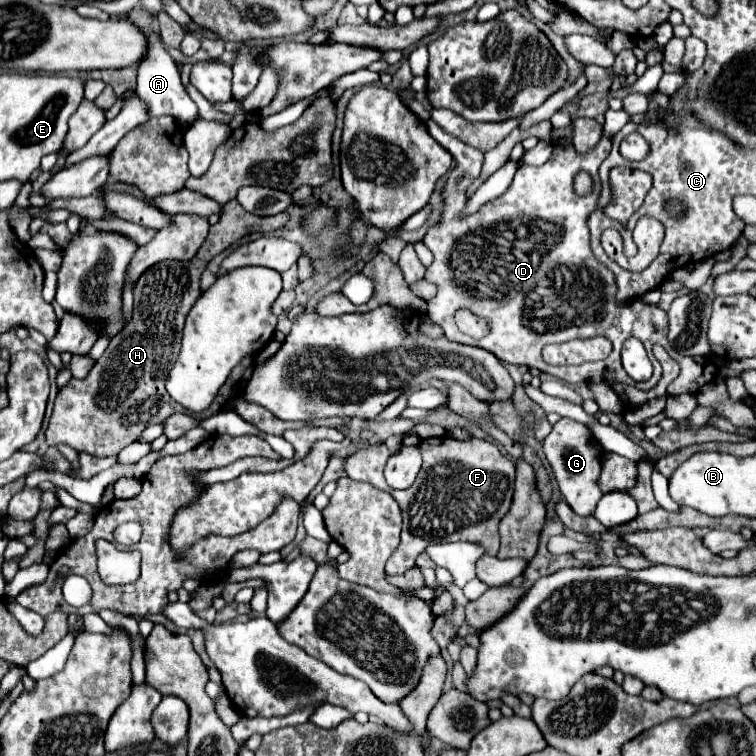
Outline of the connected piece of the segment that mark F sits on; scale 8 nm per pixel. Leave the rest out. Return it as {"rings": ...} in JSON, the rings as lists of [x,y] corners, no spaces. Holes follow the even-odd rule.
{"rings":[[[450,436],[426,438],[420,442],[420,452],[424,458],[420,474],[406,490],[394,490],[384,480],[382,470],[391,456],[384,444],[366,452],[354,452],[346,458],[344,468],[348,476],[370,482],[372,486],[392,494],[402,510],[402,540],[392,558],[386,562],[386,574],[404,574],[404,570],[414,566],[416,556],[424,552],[426,546],[438,542],[474,542],[482,546],[486,554],[496,556],[500,548],[498,524],[506,516],[514,494],[514,462],[502,456],[496,444],[480,438],[462,442]],[[450,528],[456,530],[450,534]]]}

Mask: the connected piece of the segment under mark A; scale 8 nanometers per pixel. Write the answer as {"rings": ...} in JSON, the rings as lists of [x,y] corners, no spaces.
{"rings":[[[136,6],[124,18],[128,22],[132,22],[148,40],[148,50],[142,56],[142,60],[138,62],[138,84],[136,84],[136,94],[148,106],[148,116],[150,118],[158,118],[158,116],[168,114],[168,116],[178,118],[184,124],[184,128],[188,128],[198,118],[198,108],[196,108],[196,104],[192,102],[192,98],[188,96],[186,88],[180,82],[180,72],[176,70],[174,58],[168,54],[168,50],[162,44],[162,38],[152,28],[154,14],[148,8],[144,8],[144,6]]]}

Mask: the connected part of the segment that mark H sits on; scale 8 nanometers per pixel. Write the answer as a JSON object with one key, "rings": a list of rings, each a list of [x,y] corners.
{"rings":[[[230,200],[228,204],[222,206],[222,214],[220,220],[210,226],[210,232],[202,244],[202,248],[198,250],[198,254],[190,260],[190,262],[158,262],[156,266],[150,266],[136,282],[136,290],[134,290],[134,312],[132,312],[132,320],[120,330],[120,334],[116,334],[110,340],[110,346],[106,348],[106,352],[100,356],[100,360],[94,364],[94,368],[88,372],[86,378],[76,380],[72,378],[56,396],[52,418],[45,432],[46,441],[50,446],[58,443],[70,444],[74,446],[78,452],[90,452],[94,456],[116,456],[122,446],[128,446],[130,442],[136,440],[138,432],[142,432],[142,428],[146,426],[146,422],[162,422],[168,414],[176,414],[176,412],[188,412],[184,410],[184,406],[180,406],[178,402],[172,402],[172,398],[168,398],[166,392],[166,376],[168,376],[168,368],[172,366],[172,360],[178,358],[180,352],[180,340],[182,340],[182,326],[184,326],[184,318],[190,312],[190,308],[194,306],[194,302],[200,296],[200,276],[206,270],[206,264],[218,256],[220,252],[224,252],[228,246],[232,246],[236,240],[240,240],[242,236],[250,234],[250,232],[262,232],[268,234],[276,228],[280,228],[284,222],[288,220],[286,214],[276,214],[276,216],[256,216],[256,214],[248,214],[238,200]]]}

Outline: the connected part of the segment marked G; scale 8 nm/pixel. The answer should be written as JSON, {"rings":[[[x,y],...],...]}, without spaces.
{"rings":[[[560,418],[552,426],[552,432],[544,438],[544,454],[554,470],[560,492],[564,500],[570,504],[570,508],[580,516],[594,516],[596,504],[602,498],[602,490],[598,486],[598,476],[602,468],[602,452],[594,448],[588,428],[576,420]]]}

